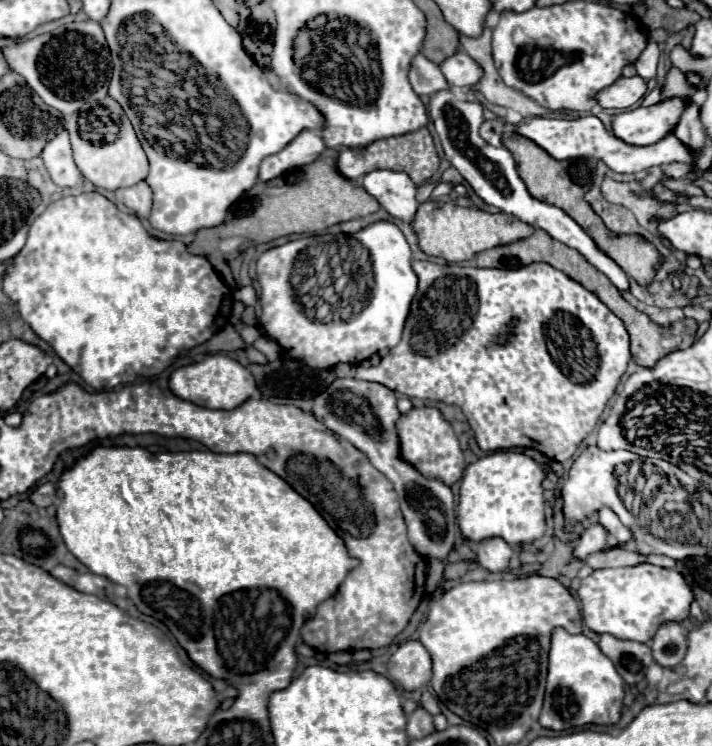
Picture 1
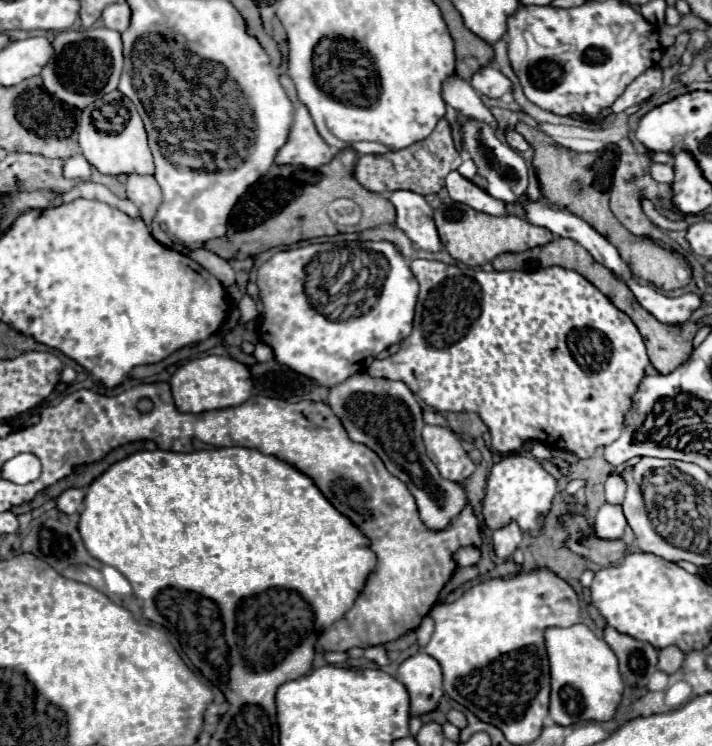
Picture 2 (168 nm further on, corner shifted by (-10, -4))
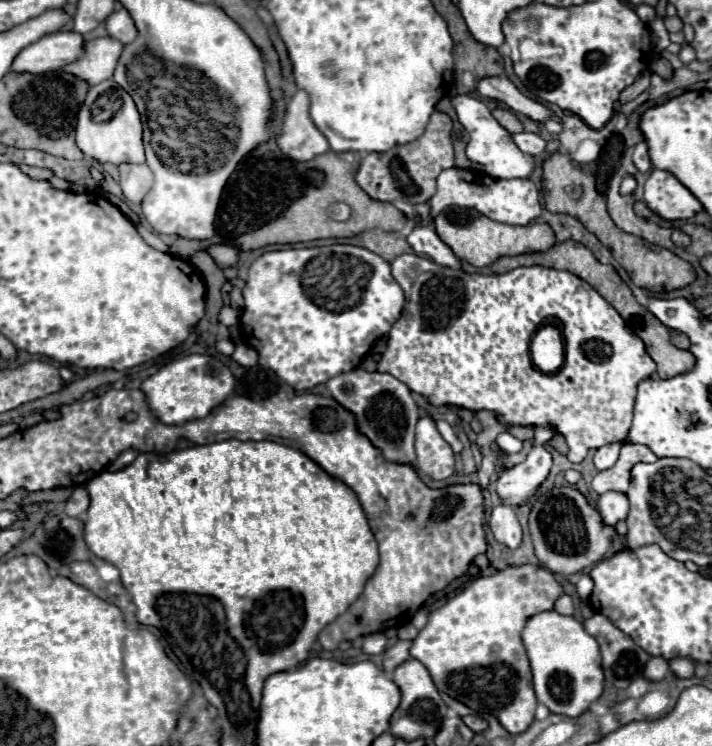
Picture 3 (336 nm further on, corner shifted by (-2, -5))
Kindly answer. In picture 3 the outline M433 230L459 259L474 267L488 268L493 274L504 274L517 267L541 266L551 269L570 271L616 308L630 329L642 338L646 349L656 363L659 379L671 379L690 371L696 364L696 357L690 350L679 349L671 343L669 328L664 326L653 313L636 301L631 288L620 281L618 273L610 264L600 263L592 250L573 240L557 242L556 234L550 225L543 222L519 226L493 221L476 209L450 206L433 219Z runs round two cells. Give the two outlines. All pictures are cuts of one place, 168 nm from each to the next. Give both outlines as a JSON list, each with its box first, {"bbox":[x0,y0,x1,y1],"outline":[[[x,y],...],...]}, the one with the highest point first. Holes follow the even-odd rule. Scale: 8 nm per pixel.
[{"bbox":[433,206,557,268],"outline":[[[450,206],[433,219],[433,230],[459,259],[474,267],[488,268],[498,258],[548,251],[557,243],[550,225],[543,222],[519,226],[493,221],[476,209]]]},{"bbox":[489,240,696,379],"outline":[[[573,240],[563,241],[563,243],[557,242],[548,251],[500,257],[492,265],[489,265],[489,269],[493,274],[504,274],[517,269],[517,267],[531,266],[570,271],[570,273],[574,273],[574,275],[586,281],[592,288],[596,288],[596,291],[599,291],[599,294],[607,299],[612,307],[616,308],[616,311],[630,326],[630,329],[642,338],[650,357],[656,363],[659,379],[671,379],[676,375],[687,373],[695,367],[696,357],[690,353],[690,350],[679,349],[671,343],[669,328],[665,327],[664,323],[660,322],[645,306],[636,301],[637,299],[632,294],[631,288],[624,281],[620,281],[618,273],[614,271],[615,268],[611,264],[600,263],[600,260],[594,256],[594,253],[588,247]]]}]

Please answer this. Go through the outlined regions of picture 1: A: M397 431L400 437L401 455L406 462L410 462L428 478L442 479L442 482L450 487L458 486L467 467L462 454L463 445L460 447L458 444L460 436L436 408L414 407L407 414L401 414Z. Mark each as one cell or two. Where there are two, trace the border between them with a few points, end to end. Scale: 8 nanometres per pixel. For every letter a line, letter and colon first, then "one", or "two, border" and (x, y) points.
A: one

